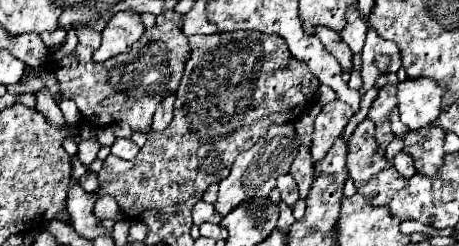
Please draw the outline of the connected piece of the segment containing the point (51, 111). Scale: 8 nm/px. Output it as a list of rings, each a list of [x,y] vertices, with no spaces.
[[[48,88],[36,92],[36,110],[38,110],[44,118],[48,118],[48,122],[56,122],[56,124],[66,126],[64,116],[62,116],[62,110],[58,108],[58,104],[56,104],[56,100],[52,98],[52,94],[50,94]]]

